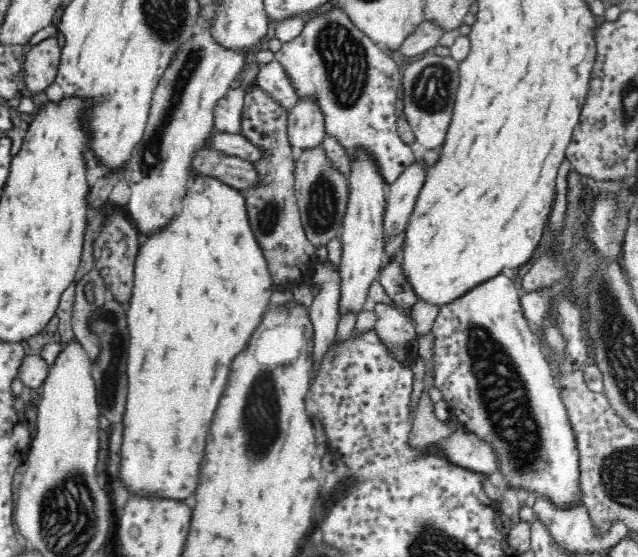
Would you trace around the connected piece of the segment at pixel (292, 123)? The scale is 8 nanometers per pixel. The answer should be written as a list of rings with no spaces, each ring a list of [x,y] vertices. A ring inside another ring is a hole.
[[[303,96],[288,112],[288,135],[293,147],[307,149],[321,144],[325,137],[325,114],[319,106],[317,96]]]

